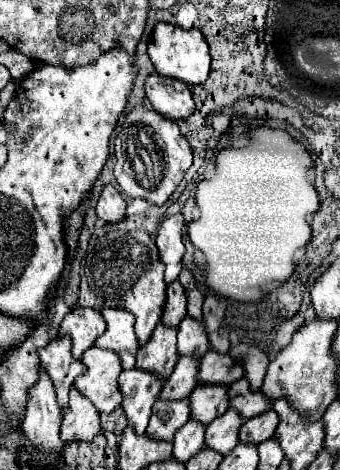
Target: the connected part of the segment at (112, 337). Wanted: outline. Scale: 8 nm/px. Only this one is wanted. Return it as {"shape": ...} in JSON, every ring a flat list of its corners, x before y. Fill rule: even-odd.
{"shape":[[103,308,101,314,105,318,107,330,95,340,95,346,115,352,121,360,123,370,135,368,135,354,139,350,139,344,133,332,133,314,121,308]]}

